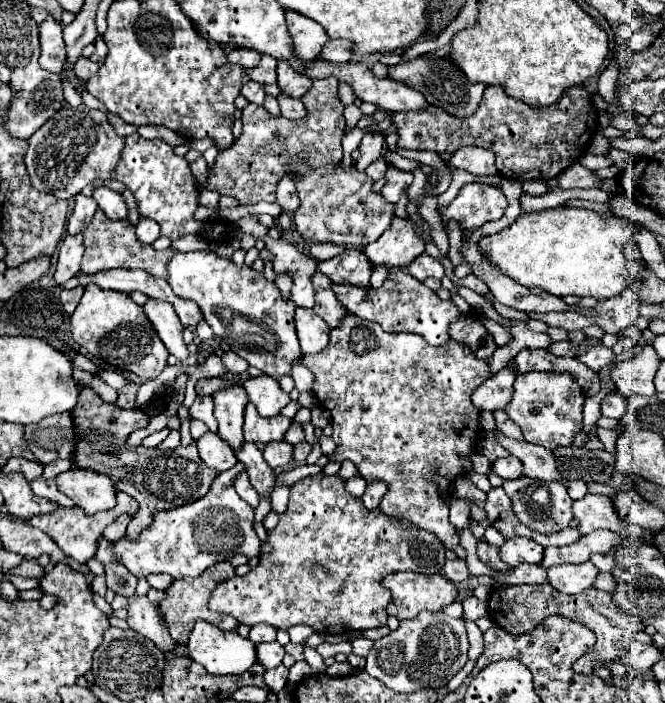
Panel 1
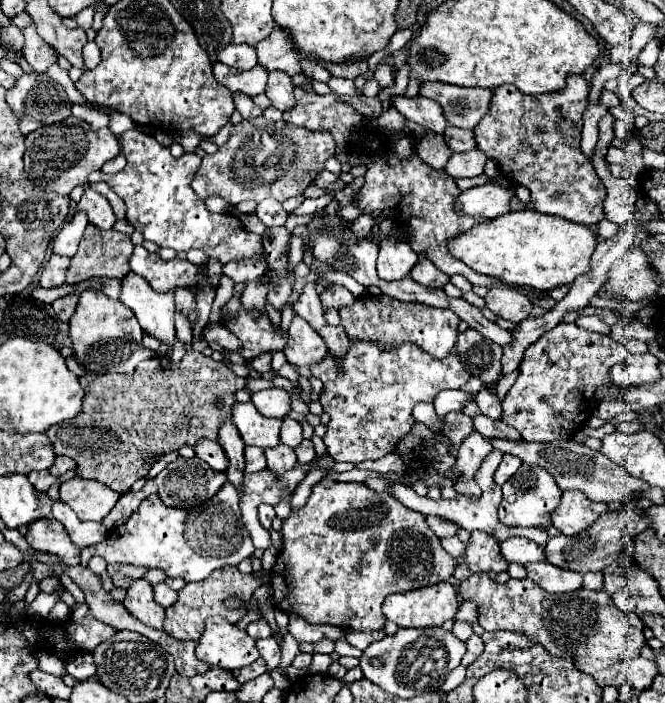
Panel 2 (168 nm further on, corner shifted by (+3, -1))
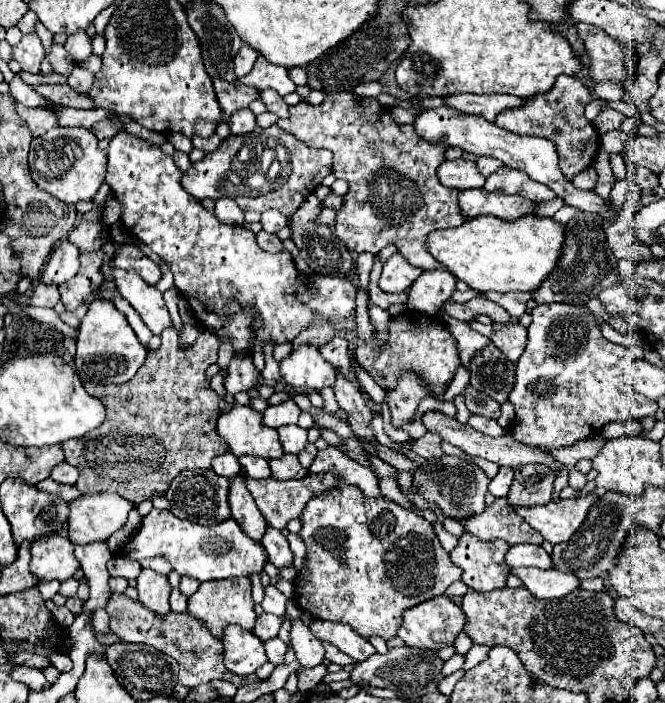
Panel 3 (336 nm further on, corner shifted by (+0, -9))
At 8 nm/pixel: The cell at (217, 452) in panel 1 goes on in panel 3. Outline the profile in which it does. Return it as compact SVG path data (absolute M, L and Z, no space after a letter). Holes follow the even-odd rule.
M224 453L224 455L214 457L212 469L214 469L218 475L226 477L226 479L234 479L234 477L238 475L238 471L240 471L240 463L238 463L238 459L236 459L232 453Z

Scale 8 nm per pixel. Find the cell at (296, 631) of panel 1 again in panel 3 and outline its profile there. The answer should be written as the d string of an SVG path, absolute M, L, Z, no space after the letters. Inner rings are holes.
M316 619L310 625L312 635L318 641L326 641L330 645L334 645L336 649L340 649L342 653L350 655L354 661L364 661L366 657L370 657L374 651L374 647L368 643L368 639L360 637L356 631L352 631L348 625L342 623L332 623L332 621L322 621Z

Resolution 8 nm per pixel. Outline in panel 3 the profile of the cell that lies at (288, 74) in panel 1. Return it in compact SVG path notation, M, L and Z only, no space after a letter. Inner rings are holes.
M266 89L260 93L260 99L264 101L264 105L268 107L270 113L278 115L278 117L290 117L290 107L286 105L286 101L274 91L274 89Z

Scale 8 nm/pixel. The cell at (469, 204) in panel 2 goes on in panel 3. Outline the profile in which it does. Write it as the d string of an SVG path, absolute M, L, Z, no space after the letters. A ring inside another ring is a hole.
M486 189L460 191L460 211L466 219L474 219L480 215L494 215L502 221L516 221L518 217L530 213L532 207L534 203L520 195L490 193Z

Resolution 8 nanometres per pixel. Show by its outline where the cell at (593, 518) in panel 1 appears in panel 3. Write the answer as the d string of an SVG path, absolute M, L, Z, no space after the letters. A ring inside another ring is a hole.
M590 493L586 497L550 501L550 505L516 509L516 513L526 519L536 531L540 531L546 541L556 545L568 541L578 531L596 499L598 495Z

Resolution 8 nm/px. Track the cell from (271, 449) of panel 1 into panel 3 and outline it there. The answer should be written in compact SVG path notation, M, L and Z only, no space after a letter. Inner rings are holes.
M284 453L278 459L270 459L270 467L272 467L272 477L274 479L302 479L308 475L306 469L302 469L302 465L298 463L298 457L292 453Z

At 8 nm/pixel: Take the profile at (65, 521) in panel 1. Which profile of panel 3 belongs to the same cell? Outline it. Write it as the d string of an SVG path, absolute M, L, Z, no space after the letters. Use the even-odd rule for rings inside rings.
M58 533L38 537L32 543L30 553L30 571L44 581L66 581L80 569L78 559L74 557L74 545Z

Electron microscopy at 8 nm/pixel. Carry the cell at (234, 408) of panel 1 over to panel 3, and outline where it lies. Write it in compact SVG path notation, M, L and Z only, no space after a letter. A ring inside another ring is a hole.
M244 471L238 473L232 479L228 501L230 501L232 517L240 523L240 527L244 529L244 533L248 537L252 537L254 541L260 541L262 533L266 531L266 521L264 521L262 513L258 511L254 497L246 489L246 475L244 475Z

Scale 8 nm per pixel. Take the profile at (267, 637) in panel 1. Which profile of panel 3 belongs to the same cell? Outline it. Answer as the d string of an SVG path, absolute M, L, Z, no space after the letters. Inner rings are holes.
M262 613L256 621L256 627L254 627L254 635L260 639L260 641L268 641L268 639L274 639L278 635L278 629L282 625L282 621L290 621L290 617L284 613L282 617L278 615L272 615L272 613Z

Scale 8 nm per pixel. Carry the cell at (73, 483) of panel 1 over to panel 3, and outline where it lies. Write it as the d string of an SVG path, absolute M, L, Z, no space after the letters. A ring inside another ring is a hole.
M116 493L80 495L68 503L68 539L76 545L90 541L106 541L118 531L134 505Z

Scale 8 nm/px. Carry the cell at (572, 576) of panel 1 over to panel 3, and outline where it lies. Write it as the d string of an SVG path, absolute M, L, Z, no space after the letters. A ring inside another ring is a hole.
M520 567L512 569L512 573L520 577L524 587L538 599L560 599L580 587L578 577L572 573L562 573L554 567L546 571L536 567Z

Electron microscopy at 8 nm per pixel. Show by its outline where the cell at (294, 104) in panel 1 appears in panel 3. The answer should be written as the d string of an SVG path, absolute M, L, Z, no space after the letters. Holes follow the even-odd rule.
M340 93L340 95L328 95L328 99L322 105L310 105L306 101L300 101L298 105L290 107L288 119L278 119L278 127L292 133L300 141L304 141L310 147L324 147L334 153L334 175L342 177L350 183L350 189L344 197L344 205L336 215L334 231L336 235L346 243L352 251L370 251L378 253L388 243L394 243L398 247L398 253L402 253L410 265L420 267L424 271L428 269L444 269L440 261L430 257L430 251L426 249L428 233L436 229L448 229L448 227L460 227L466 219L460 213L458 207L458 189L444 187L438 181L438 167L444 161L444 151L438 143L428 143L422 137L414 133L412 125L396 125L390 117L390 109L380 107L376 99L362 99L354 93Z

